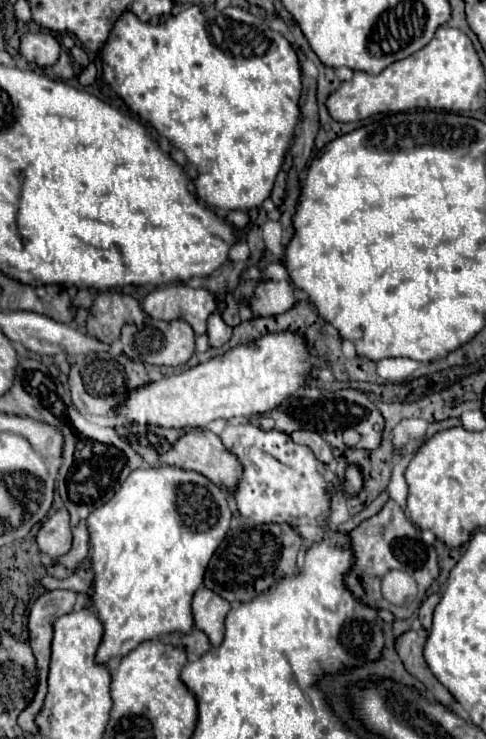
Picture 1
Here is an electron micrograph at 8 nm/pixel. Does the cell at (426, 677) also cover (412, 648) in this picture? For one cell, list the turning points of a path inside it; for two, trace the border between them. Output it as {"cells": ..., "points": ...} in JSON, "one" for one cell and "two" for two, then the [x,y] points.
{"cells":"one","points":[[416,662]]}

